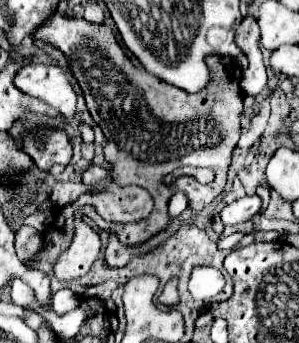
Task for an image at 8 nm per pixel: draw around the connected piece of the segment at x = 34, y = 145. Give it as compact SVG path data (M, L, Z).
M37 130L25 136L23 148L33 158L39 170L49 172L55 164L69 164L71 160L71 142L63 130Z

